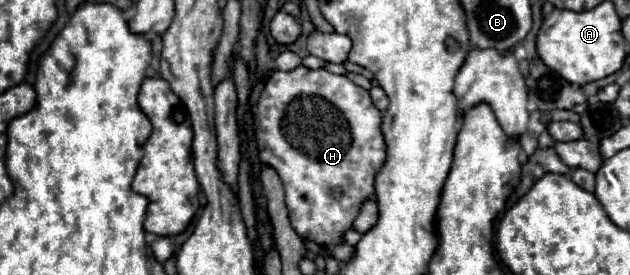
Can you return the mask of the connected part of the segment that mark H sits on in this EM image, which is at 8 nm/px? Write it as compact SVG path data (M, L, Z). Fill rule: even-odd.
M299 66L291 72L281 72L281 70L273 70L261 96L259 96L259 102L257 102L257 146L259 146L259 156L261 156L261 164L269 164L277 170L281 182L283 182L283 188L285 188L285 202L287 202L287 210L289 210L289 220L291 220L291 226L295 228L295 232L301 236L301 238L307 238L307 240L313 240L317 242L319 246L323 248L329 248L331 244L339 244L343 242L343 232L353 228L353 220L355 216L359 214L359 206L363 200L367 200L369 196L373 196L373 182L375 182L375 174L379 172L379 168L383 166L385 162L385 138L381 134L381 112L373 106L371 98L369 98L369 92L357 84L353 84L347 76L337 76L337 74L331 74L329 70L325 68L319 68L319 70L309 70L305 66Z

